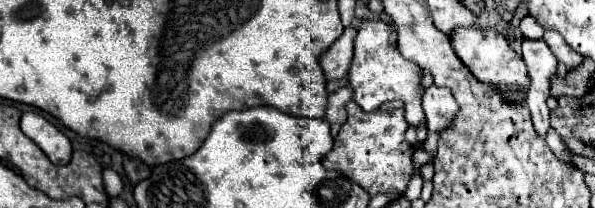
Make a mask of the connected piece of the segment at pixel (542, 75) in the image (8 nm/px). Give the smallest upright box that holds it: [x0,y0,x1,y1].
[523,37,557,139]

